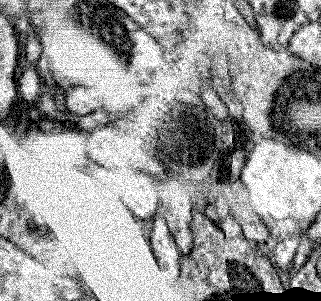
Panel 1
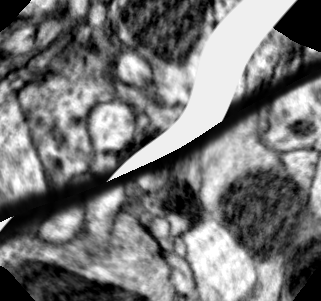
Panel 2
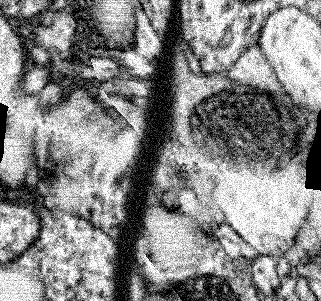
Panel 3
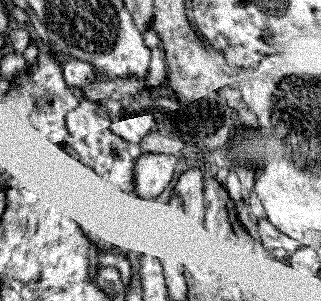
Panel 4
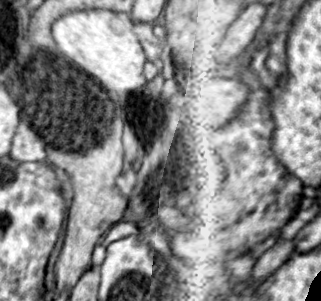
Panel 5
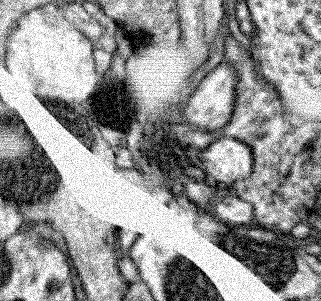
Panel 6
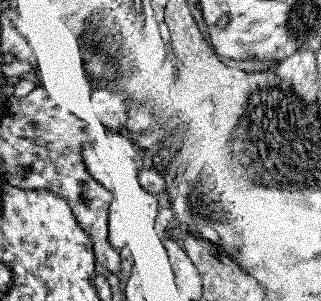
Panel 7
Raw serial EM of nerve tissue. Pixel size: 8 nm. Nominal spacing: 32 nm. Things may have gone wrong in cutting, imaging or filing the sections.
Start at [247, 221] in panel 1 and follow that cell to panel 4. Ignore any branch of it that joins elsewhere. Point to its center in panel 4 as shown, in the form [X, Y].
[272, 237]

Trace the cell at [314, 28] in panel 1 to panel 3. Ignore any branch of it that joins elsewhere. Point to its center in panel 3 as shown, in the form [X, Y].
[249, 67]

